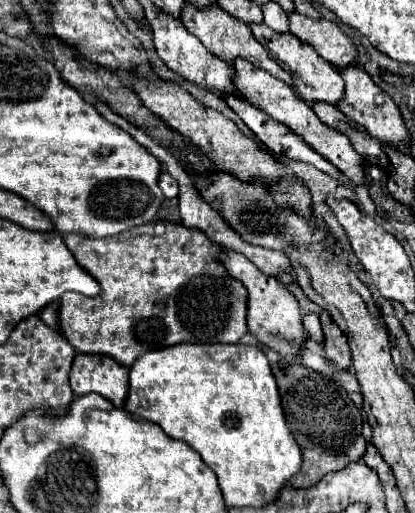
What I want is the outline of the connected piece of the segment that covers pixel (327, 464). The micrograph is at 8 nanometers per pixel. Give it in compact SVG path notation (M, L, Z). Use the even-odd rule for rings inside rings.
M278 362L272 368L282 398L282 410L290 432L302 448L302 468L288 484L294 488L310 488L330 472L338 472L352 462L358 462L366 452L362 436L362 414L350 400L350 394L320 372L308 370L302 364Z

